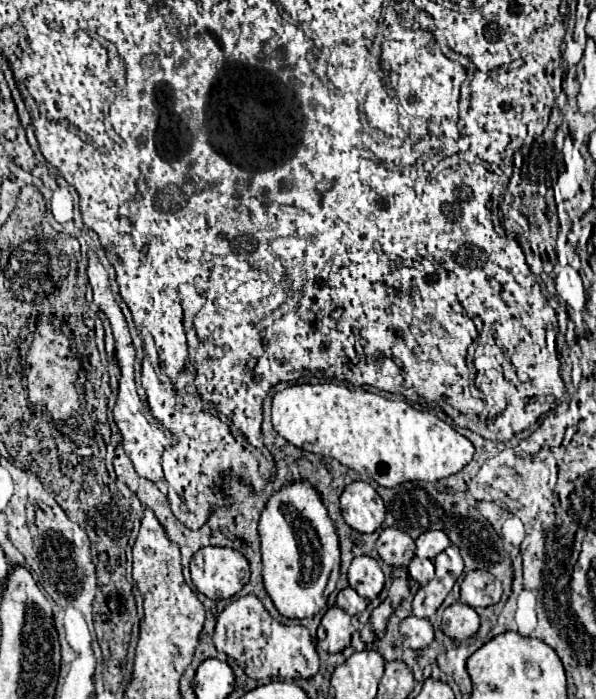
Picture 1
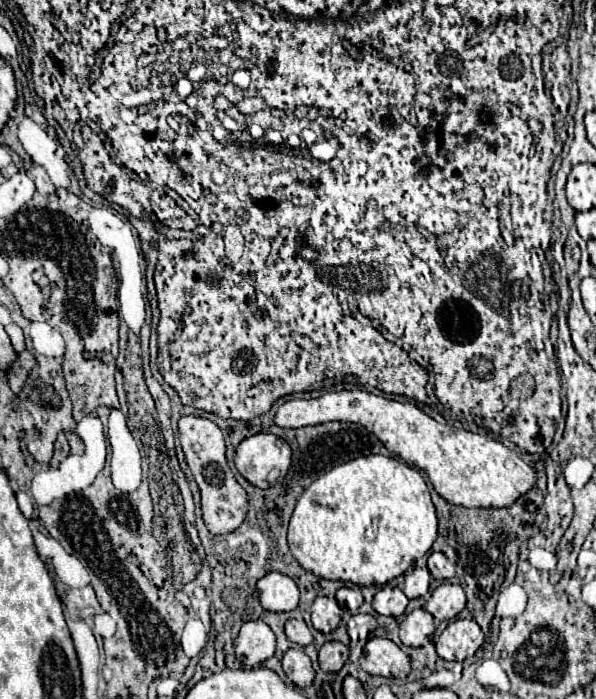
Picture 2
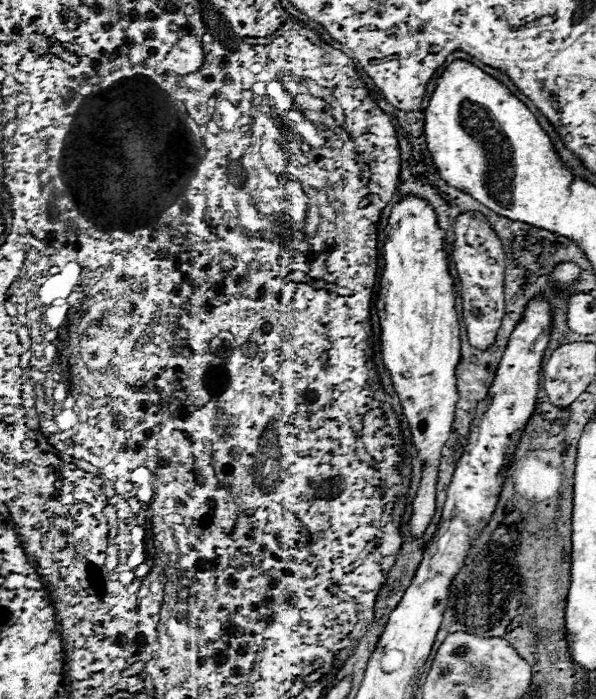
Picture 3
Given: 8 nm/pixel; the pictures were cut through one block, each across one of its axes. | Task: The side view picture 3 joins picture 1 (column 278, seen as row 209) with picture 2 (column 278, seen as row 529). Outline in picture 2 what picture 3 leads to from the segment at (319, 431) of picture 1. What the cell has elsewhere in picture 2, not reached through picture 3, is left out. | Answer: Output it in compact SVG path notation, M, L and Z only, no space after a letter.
M366 390L328 392L312 400L288 400L274 416L274 424L280 428L304 428L330 420L354 422L370 430L392 454L398 454L406 464L424 470L434 490L450 504L464 508L510 506L536 482L536 472L516 450L506 448L502 442L492 440L486 434L472 434L468 430L454 430L448 424L438 424L410 402L396 402Z

